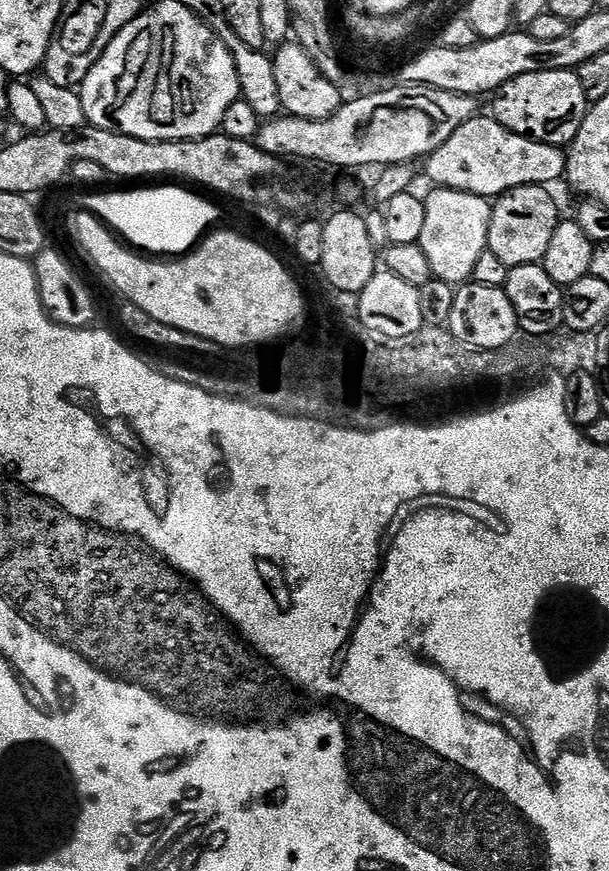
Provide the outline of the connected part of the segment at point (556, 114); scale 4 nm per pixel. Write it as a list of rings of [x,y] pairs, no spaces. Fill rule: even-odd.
[[[572,70],[522,74],[506,82],[491,100],[490,115],[506,130],[559,148],[571,144],[590,107],[580,77]]]

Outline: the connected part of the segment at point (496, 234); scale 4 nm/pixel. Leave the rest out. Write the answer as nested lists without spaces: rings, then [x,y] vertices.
[[[543,184],[518,186],[492,204],[488,251],[508,269],[541,263],[546,250],[550,250],[550,238],[554,238],[554,230],[560,225],[562,213],[556,209],[556,200],[548,192],[551,191]]]

